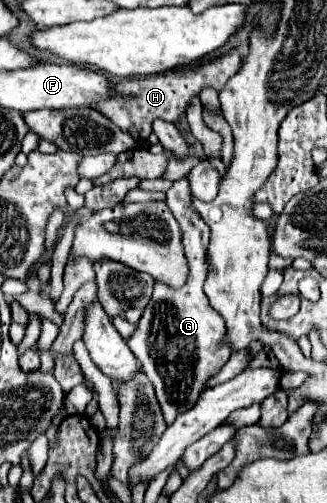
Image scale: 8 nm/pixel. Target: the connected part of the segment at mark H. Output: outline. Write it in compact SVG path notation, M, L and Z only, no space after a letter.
M230 51L228 55L220 57L218 61L206 63L206 65L190 65L184 69L168 71L156 77L144 77L144 79L124 79L118 83L116 97L102 101L100 105L92 105L92 109L100 109L110 121L116 121L120 129L132 133L138 141L146 141L146 137L152 131L154 119L164 119L176 123L182 115L186 115L186 109L190 107L190 101L202 93L202 89L212 87L216 91L222 91L226 81L234 77L242 67L242 59L236 51Z

